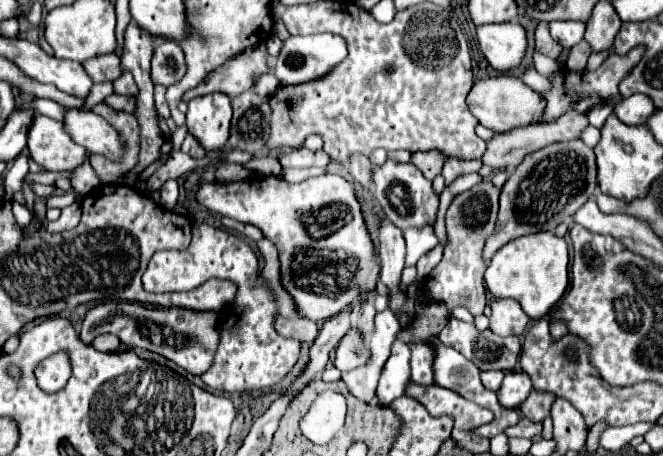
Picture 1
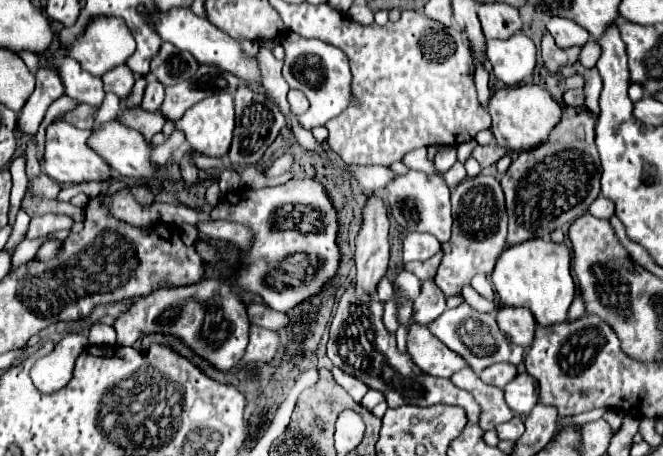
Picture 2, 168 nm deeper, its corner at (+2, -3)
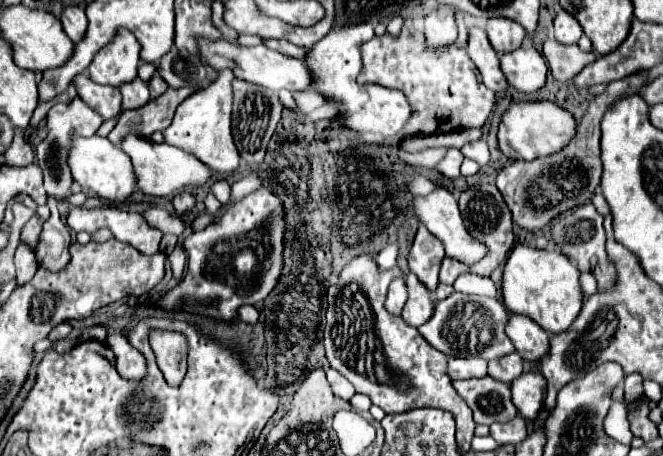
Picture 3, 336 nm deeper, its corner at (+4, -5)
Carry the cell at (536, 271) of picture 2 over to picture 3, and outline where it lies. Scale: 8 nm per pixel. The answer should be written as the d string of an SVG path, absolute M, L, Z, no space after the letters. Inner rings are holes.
M516 244L504 264L502 298L504 306L514 314L530 316L546 332L564 332L582 308L582 292L578 284L578 268L562 252L540 250L528 244Z

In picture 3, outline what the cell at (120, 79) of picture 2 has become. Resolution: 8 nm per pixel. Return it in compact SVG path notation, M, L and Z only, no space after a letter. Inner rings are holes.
M134 78L128 84L122 84L120 94L122 94L122 108L126 108L126 110L128 108L140 108L150 100L148 86L140 78Z

